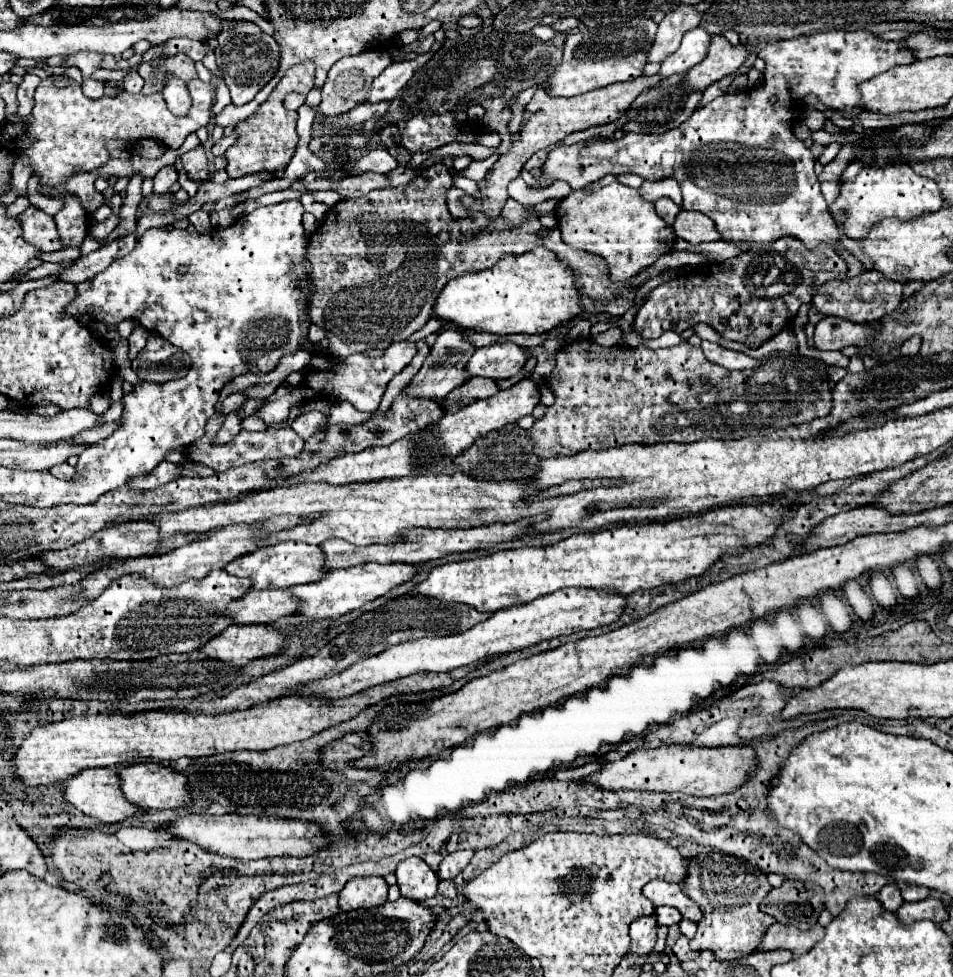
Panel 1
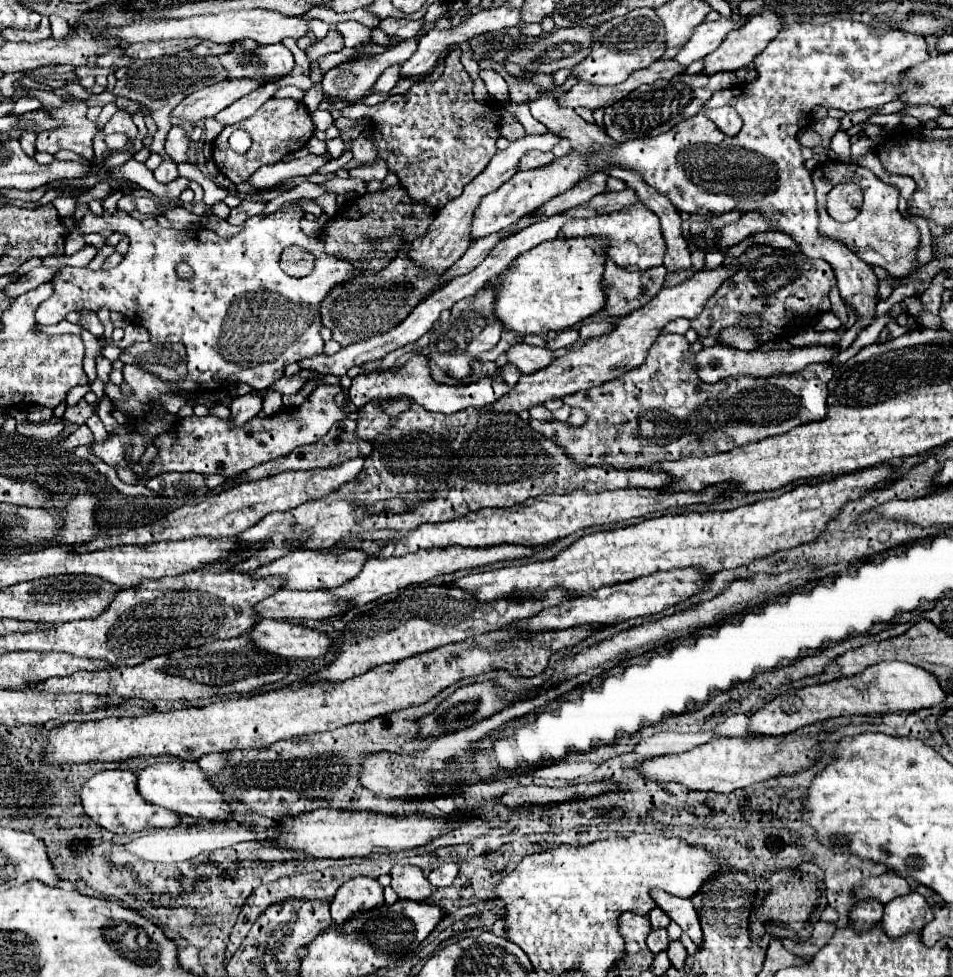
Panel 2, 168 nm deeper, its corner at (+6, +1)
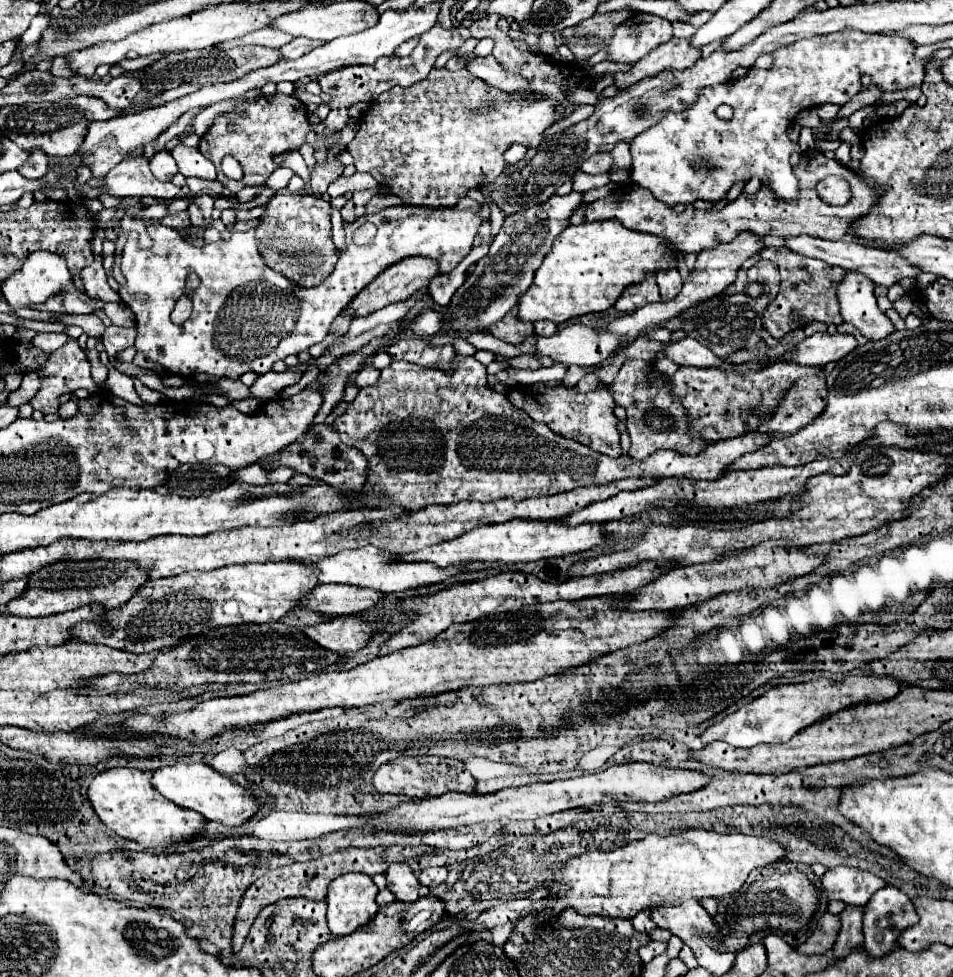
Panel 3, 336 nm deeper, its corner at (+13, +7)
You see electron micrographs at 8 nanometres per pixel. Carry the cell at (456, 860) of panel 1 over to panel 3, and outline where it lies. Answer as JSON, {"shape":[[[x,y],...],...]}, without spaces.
{"shape":[[[439,866],[439,868],[425,868],[419,874],[421,886],[427,886],[427,888],[435,888],[435,886],[443,884],[445,878],[447,878],[447,868],[443,868],[443,866]]]}

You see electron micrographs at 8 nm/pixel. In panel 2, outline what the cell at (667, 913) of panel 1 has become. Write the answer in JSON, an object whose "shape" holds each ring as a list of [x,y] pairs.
{"shape":[[[652,908],[650,914],[648,914],[648,918],[650,918],[652,928],[666,928],[670,924],[670,918],[660,908]]]}

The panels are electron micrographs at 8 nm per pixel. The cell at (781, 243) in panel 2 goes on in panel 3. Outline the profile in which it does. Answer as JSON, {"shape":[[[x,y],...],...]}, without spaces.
{"shape":[[[795,236],[795,238],[787,238],[787,248],[809,256],[809,258],[819,258],[827,264],[835,264],[841,266],[845,270],[853,270],[853,272],[861,272],[867,278],[871,278],[875,284],[881,286],[893,286],[903,278],[917,278],[921,274],[921,270],[915,270],[915,266],[911,266],[911,262],[907,262],[905,258],[899,258],[899,254],[889,252],[889,250],[877,250],[871,246],[863,246],[857,242],[831,242],[831,240],[821,240],[821,238],[813,238],[813,236]]]}

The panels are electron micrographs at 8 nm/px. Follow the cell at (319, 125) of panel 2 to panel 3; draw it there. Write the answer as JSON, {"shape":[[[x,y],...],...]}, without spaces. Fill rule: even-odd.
{"shape":[[[435,24],[431,30],[427,30],[417,48],[405,56],[405,58],[399,58],[399,56],[387,56],[387,58],[379,58],[379,62],[371,64],[371,66],[347,66],[343,70],[335,70],[331,74],[323,74],[317,78],[317,82],[321,82],[321,90],[325,94],[331,96],[331,108],[349,108],[351,104],[359,104],[359,102],[373,102],[379,94],[391,90],[393,86],[413,86],[415,82],[421,82],[423,78],[427,78],[427,74],[431,72],[437,56],[445,50],[457,50],[463,46],[463,38],[459,32],[455,30],[445,30],[443,26]],[[337,82],[345,82],[345,84],[337,84]]]}

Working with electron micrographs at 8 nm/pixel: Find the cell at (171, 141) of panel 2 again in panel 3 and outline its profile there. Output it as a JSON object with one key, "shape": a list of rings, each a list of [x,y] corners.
{"shape":[[[177,144],[171,150],[179,172],[185,178],[205,178],[205,180],[215,180],[215,166],[211,160],[207,160],[197,148],[187,148],[183,144]]]}

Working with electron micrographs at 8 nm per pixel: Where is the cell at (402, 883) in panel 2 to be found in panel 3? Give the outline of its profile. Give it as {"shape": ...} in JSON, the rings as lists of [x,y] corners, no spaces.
{"shape":[[[391,864],[387,870],[387,888],[399,902],[415,902],[419,898],[421,884],[409,866]]]}

